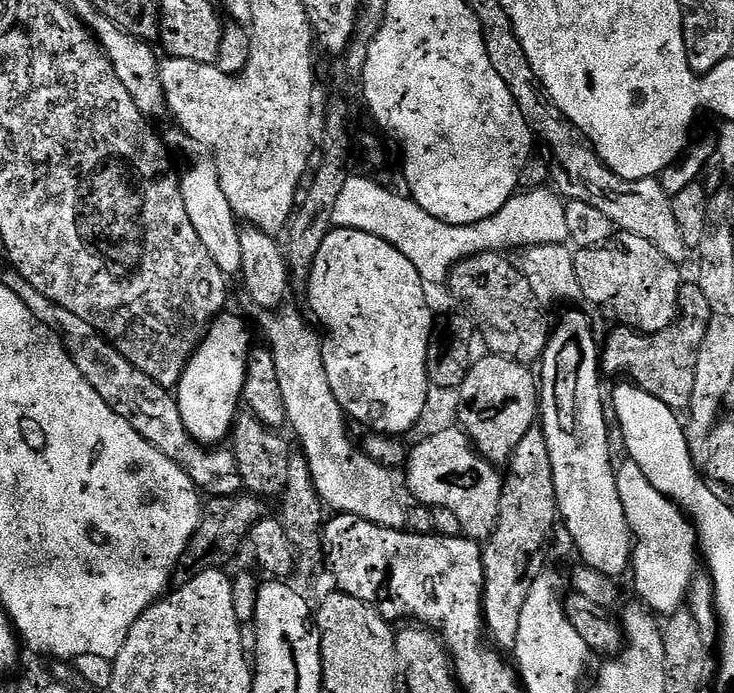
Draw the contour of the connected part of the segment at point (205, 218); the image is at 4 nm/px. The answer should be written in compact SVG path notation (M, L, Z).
M205 165L190 168L186 174L180 176L180 189L183 202L186 203L186 214L190 217L190 224L202 241L211 260L225 276L233 276L239 273L242 260L242 248L240 238L240 224L233 214L233 207L226 199L222 191L220 179L215 169Z

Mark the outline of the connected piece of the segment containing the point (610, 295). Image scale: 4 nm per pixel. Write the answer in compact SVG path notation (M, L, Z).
M623 233L611 244L606 244L591 252L575 257L577 291L592 306L612 308L618 322L632 328L641 328L646 332L662 332L677 319L678 298L680 296L681 267L666 258L652 243L637 235Z

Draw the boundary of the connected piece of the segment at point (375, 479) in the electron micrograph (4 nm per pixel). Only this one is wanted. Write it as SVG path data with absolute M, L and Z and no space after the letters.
M289 306L265 315L264 336L267 347L272 353L276 369L278 370L278 386L282 386L282 402L286 406L288 424L296 431L300 439L302 455L307 460L317 494L323 503L323 507L330 512L346 515L353 519L370 521L371 524L381 528L402 530L407 527L405 507L402 508L398 500L398 492L393 474L387 467L370 457L361 448L359 443L348 437L349 421L344 415L342 406L336 403L334 390L330 390L330 378L326 374L324 365L324 345L319 335L308 329L308 324Z

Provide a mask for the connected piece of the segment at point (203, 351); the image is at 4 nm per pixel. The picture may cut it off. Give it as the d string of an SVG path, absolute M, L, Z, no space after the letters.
M221 314L209 324L207 332L200 339L200 345L192 355L192 361L186 366L174 389L182 426L193 440L204 446L216 446L227 441L242 408L250 355L248 328L242 317L228 315Z

